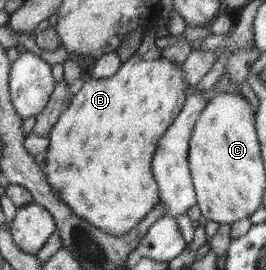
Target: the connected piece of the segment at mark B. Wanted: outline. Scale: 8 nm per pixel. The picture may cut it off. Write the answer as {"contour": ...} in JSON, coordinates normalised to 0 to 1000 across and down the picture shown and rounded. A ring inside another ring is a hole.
{"contour":[[[564,107],[508,200],[462,230],[425,281],[327,289],[320,311],[282,337],[177,515],[177,674],[289,807],[425,874],[481,863],[598,752],[594,674],[575,652],[568,585],[699,370],[695,326],[707,315],[688,296],[684,252],[605,204],[609,181],[583,167],[583,144],[583,107]]]}

